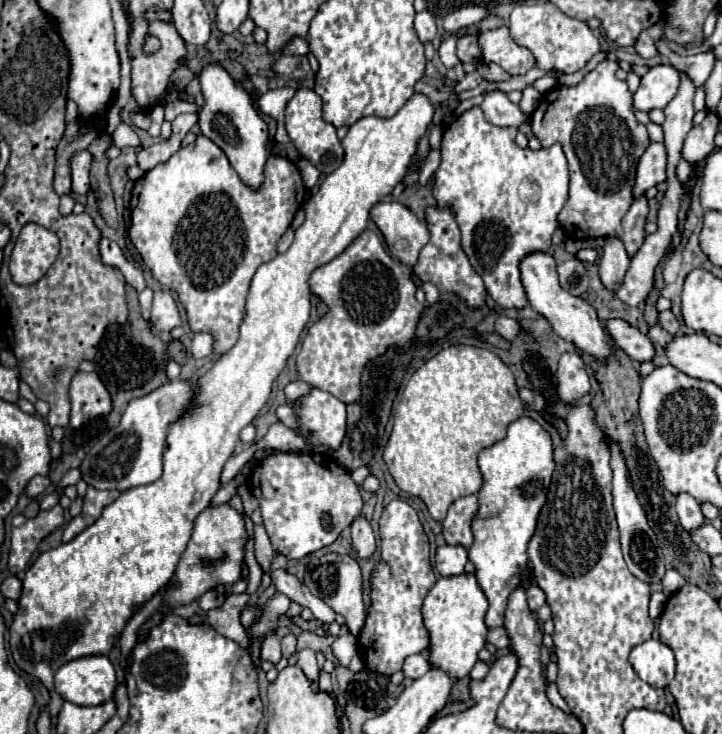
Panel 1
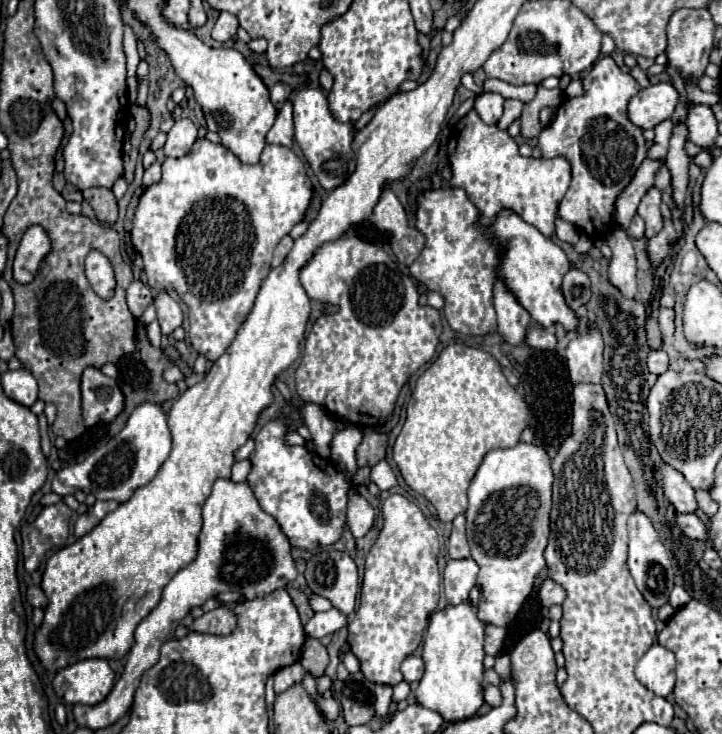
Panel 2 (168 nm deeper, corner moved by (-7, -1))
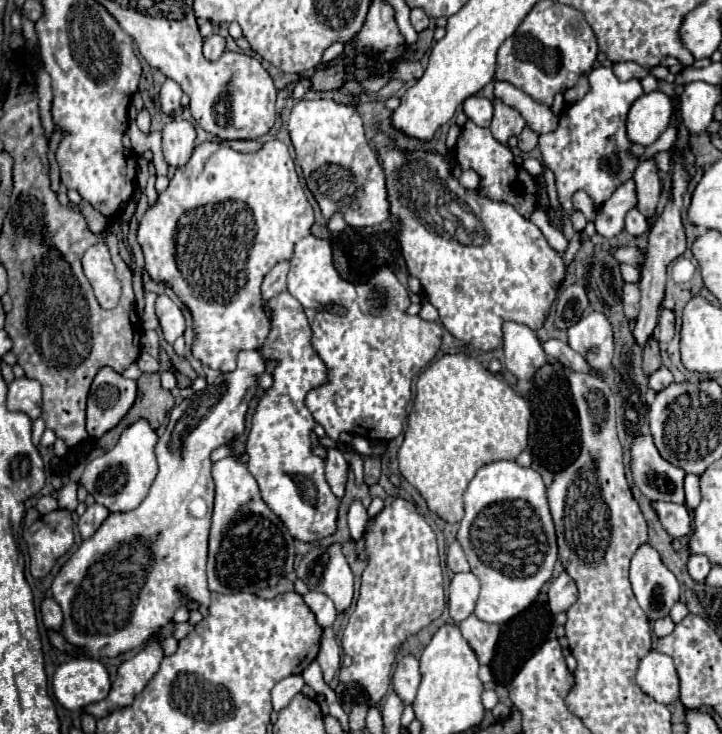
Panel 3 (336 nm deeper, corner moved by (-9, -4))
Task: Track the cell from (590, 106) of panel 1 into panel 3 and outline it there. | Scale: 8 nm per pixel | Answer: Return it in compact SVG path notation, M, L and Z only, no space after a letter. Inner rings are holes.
M598 65L588 75L590 89L584 99L566 107L560 115L558 127L552 133L540 135L540 149L546 167L556 175L556 189L560 205L572 213L572 195L582 189L588 197L600 205L604 203L624 181L632 179L638 159L630 155L630 141L626 137L626 115L630 105L644 93L638 79L626 83L618 81L612 67Z

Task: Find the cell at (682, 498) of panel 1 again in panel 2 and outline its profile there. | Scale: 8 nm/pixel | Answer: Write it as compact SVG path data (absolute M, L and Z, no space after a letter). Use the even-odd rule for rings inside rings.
M662 464L660 468L662 472L662 486L664 486L664 494L666 498L674 504L674 508L678 512L684 512L684 514L692 514L698 510L698 502L696 502L696 496L694 496L694 490L692 486L686 482L686 478L670 468L668 464Z

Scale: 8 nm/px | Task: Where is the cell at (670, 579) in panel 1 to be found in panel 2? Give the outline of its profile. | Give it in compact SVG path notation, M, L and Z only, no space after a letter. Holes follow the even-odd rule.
M674 586L672 594L670 594L670 604L672 604L674 608L682 608L688 600L690 600L688 592L686 592L682 586Z

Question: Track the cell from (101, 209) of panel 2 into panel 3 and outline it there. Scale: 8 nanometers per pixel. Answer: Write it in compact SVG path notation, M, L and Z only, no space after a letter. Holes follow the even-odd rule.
M80 201L78 207L80 207L80 213L84 215L84 219L86 219L86 223L88 223L88 229L90 229L92 233L102 233L102 231L106 231L106 227L110 225L110 219L106 219L104 215L100 215L88 201Z

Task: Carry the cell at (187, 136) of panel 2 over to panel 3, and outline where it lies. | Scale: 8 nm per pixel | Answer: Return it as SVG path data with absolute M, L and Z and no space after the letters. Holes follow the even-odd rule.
M172 121L162 129L162 153L170 167L182 167L188 163L194 151L196 131L188 121Z

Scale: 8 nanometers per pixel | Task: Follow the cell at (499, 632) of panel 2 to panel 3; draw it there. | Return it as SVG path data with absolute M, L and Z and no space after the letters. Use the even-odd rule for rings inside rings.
M470 615L468 619L464 619L458 627L462 631L462 637L470 643L472 651L476 653L478 661L482 665L488 665L492 655L494 655L494 647L496 647L498 635L500 635L500 627L484 623L476 615Z

